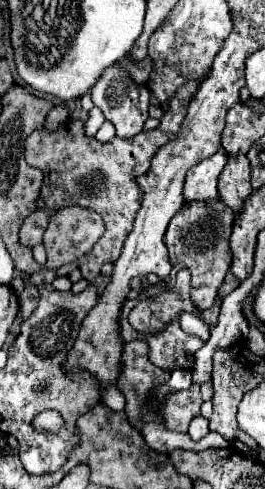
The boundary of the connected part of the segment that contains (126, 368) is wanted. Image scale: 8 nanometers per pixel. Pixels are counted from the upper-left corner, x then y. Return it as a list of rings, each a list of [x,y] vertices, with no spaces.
[[[131,341],[131,343],[125,345],[123,355],[121,355],[121,375],[117,379],[117,387],[121,389],[121,393],[127,399],[125,413],[129,415],[129,421],[135,423],[135,427],[137,427],[137,421],[139,421],[139,415],[141,415],[139,413],[141,411],[141,403],[143,403],[147,391],[153,389],[155,385],[161,385],[167,379],[169,379],[169,373],[165,373],[159,367],[153,367],[153,363],[149,363],[149,359],[147,359],[147,345],[143,341]]]

